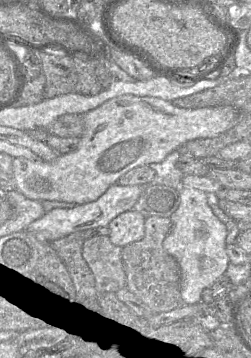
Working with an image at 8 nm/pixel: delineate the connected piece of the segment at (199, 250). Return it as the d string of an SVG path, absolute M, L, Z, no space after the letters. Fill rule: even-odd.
M183 186L177 190L180 204L170 216L172 228L163 241L163 248L179 264L183 305L194 305L201 302L202 291L222 277L230 264L226 252L227 228L210 206L210 198L216 195Z

